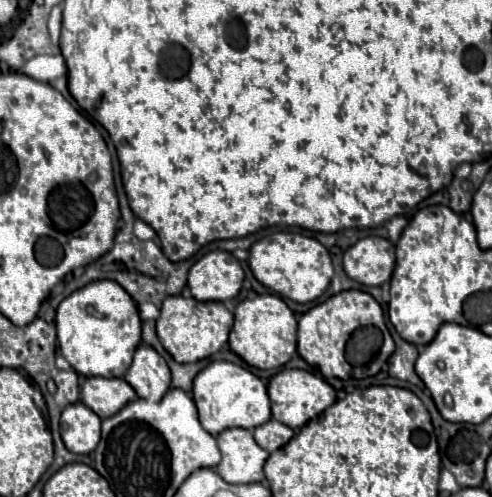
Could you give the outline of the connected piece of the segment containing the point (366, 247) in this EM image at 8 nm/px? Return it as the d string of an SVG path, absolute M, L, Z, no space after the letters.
M364 237L344 253L344 271L362 285L382 285L394 269L394 245L382 237Z

